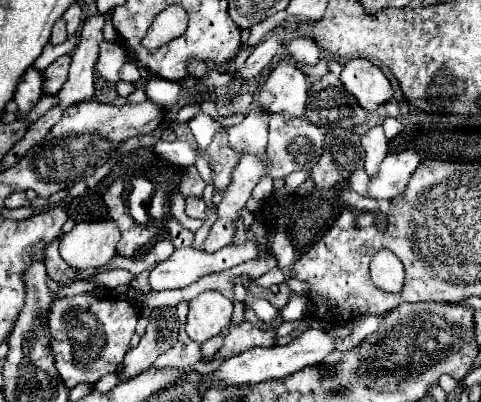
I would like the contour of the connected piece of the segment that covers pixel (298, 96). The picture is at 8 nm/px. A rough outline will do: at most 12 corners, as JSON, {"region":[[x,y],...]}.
{"region":[[292,60],[266,78],[266,112],[300,118],[310,80]]}

